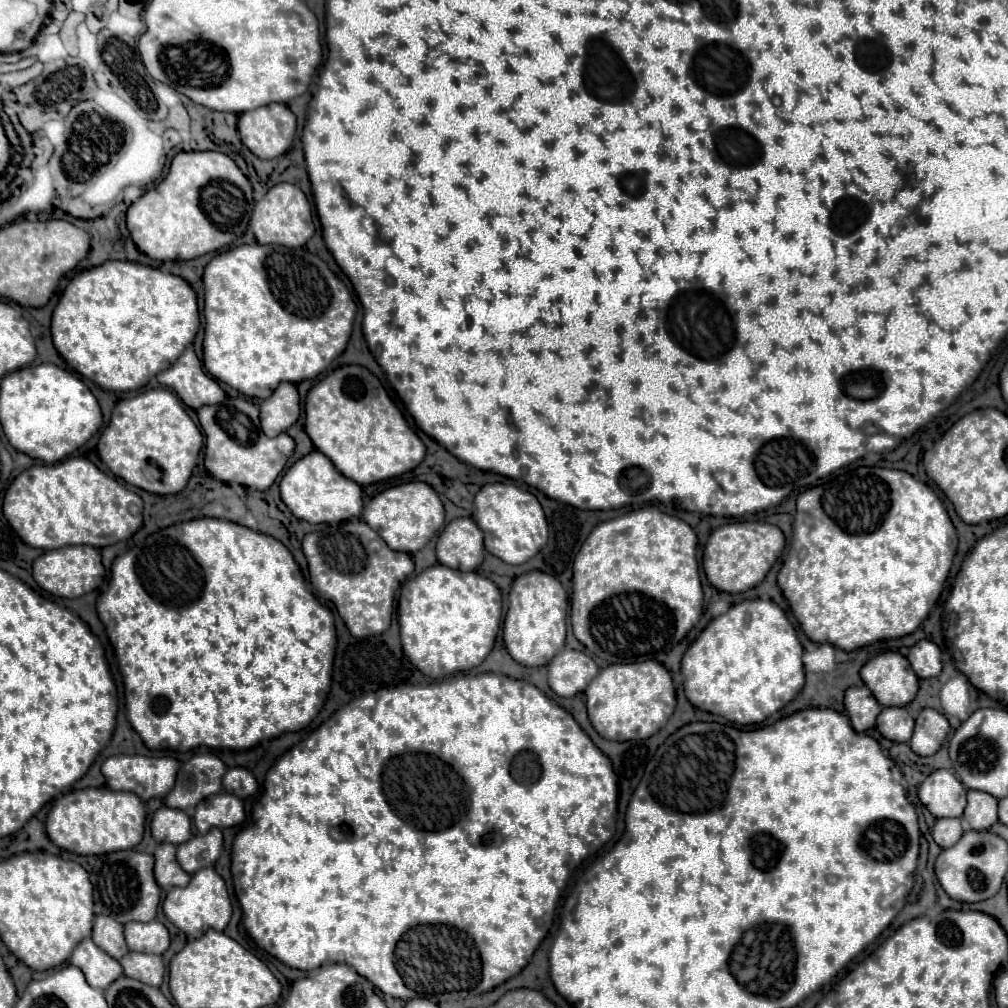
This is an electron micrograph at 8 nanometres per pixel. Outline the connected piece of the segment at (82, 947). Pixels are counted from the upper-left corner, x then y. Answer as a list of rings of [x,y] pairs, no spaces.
[[[84,939],[74,947],[70,963],[82,969],[88,985],[94,989],[106,989],[114,979],[122,977],[122,965],[92,939]]]

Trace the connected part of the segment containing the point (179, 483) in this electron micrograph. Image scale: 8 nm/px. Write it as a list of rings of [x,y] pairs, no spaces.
[[[150,389],[122,399],[114,407],[110,425],[100,435],[98,455],[102,463],[126,483],[156,495],[168,495],[186,487],[202,443],[204,437],[184,411],[180,399],[170,389]]]

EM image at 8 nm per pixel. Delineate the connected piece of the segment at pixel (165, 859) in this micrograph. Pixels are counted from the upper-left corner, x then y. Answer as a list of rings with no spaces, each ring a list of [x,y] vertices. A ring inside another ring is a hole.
[[[158,843],[154,859],[156,859],[154,877],[162,889],[170,889],[178,885],[184,887],[190,881],[190,875],[182,871],[182,867],[176,861],[176,847],[172,843]]]

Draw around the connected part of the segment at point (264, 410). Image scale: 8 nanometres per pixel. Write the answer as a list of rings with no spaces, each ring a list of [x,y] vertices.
[[[280,383],[272,397],[260,403],[260,427],[268,437],[284,433],[298,421],[300,395],[294,383]]]

